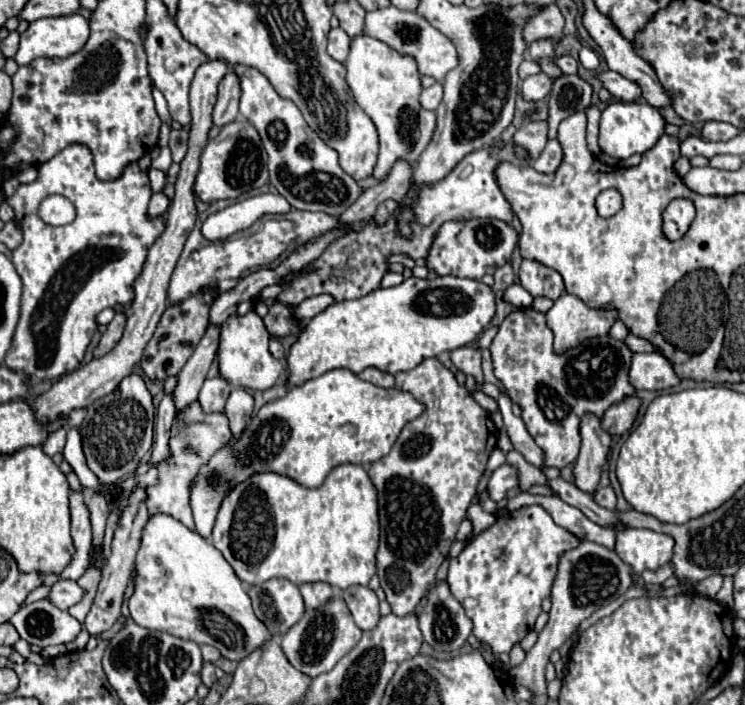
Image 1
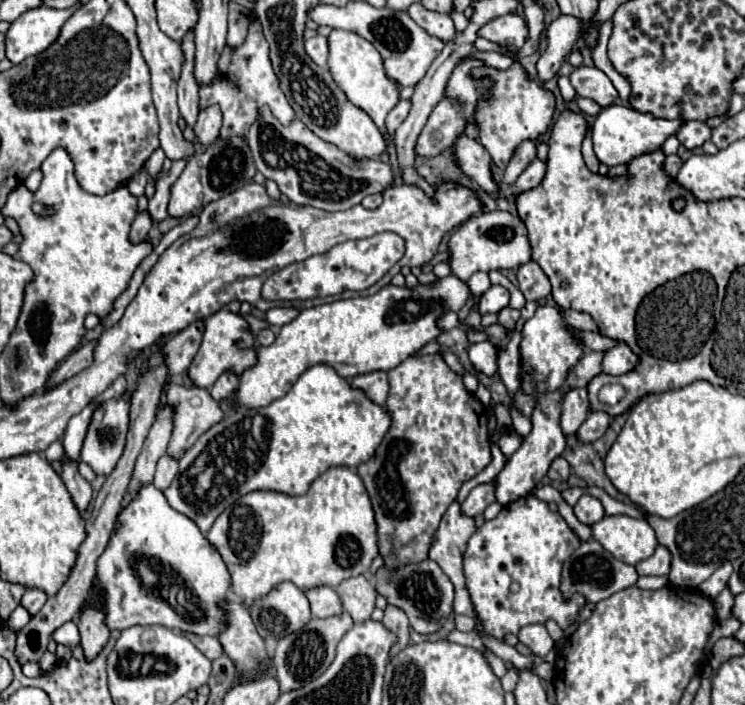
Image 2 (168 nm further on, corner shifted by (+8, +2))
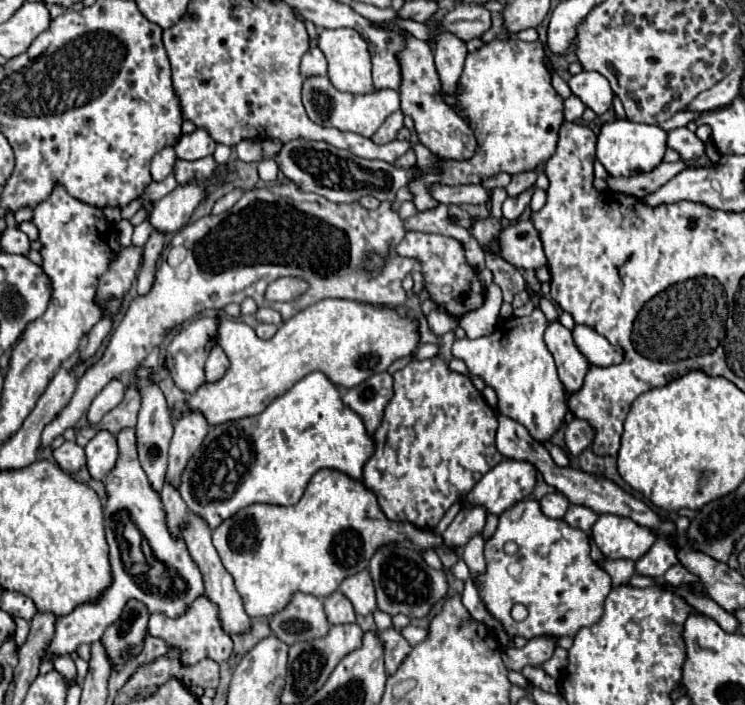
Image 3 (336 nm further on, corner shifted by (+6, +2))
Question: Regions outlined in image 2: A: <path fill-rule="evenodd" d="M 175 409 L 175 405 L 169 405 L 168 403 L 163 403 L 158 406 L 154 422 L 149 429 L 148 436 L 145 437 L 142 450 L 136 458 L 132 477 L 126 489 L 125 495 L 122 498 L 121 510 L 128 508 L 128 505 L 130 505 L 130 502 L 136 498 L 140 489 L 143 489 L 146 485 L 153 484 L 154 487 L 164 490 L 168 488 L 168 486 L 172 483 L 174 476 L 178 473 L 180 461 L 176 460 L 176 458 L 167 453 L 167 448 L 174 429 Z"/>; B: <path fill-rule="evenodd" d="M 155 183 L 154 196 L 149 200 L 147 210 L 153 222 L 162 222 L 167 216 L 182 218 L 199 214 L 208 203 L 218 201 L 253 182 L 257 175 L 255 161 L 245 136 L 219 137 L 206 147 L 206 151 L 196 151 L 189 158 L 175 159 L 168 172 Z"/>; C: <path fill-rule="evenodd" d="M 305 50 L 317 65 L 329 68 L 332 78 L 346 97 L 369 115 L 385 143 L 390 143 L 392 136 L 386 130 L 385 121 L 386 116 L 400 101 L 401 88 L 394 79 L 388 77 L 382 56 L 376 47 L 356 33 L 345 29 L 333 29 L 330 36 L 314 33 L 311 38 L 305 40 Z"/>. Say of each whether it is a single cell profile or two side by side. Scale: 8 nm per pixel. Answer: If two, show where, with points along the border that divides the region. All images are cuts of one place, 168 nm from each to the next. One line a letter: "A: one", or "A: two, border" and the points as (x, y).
A: two, border (166, 453), (156, 462), (152, 479), (153, 483)
B: two, border (187, 158), (184, 168), (171, 185), (166, 210), (168, 215)
C: two, border (328, 36), (328, 52), (327, 67)

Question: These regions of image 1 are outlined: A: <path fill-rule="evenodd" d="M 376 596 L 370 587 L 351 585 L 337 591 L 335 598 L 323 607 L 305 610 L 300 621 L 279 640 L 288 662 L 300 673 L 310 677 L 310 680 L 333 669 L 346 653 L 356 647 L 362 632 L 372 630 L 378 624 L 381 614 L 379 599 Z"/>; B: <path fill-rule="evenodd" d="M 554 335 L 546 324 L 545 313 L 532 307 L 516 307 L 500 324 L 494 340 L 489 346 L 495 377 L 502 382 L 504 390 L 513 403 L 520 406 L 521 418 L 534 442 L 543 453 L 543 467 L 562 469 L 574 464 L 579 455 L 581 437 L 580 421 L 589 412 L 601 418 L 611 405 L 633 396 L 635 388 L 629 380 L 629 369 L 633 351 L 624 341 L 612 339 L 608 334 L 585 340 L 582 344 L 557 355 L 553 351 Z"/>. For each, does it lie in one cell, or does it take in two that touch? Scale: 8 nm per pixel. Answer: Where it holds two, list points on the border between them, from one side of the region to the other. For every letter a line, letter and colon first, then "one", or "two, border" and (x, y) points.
A: two, border (337, 595), (343, 600), (355, 624), (362, 631)
B: one

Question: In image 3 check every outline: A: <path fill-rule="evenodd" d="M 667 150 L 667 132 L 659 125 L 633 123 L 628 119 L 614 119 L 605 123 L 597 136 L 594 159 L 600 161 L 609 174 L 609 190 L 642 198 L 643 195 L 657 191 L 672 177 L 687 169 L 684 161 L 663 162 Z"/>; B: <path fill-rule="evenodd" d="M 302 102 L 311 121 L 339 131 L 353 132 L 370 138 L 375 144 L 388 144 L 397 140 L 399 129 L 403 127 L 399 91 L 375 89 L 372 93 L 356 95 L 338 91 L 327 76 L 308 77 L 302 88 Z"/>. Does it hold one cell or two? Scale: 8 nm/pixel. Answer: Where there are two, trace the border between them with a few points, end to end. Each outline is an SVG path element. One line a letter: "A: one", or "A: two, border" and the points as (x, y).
A: two, border (663, 162), (660, 162), (648, 172), (638, 172), (630, 176), (609, 176)
B: two, border (400, 110), (395, 110), (373, 132), (371, 137)

